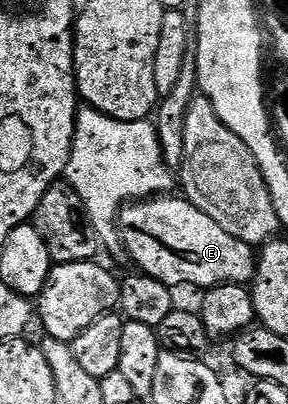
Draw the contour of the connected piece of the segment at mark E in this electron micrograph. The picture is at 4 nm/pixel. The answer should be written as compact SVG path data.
M150 197L144 201L134 201L121 208L121 213L117 216L117 226L121 233L121 246L124 254L126 256L129 254L130 257L141 266L138 268L140 268L144 274L155 277L174 289L180 289L184 283L189 287L201 287L200 289L219 287L223 283L240 283L242 285L252 284L253 280L257 277L257 260L259 258L254 244L239 241L239 237L231 237L231 233L227 233L227 229L223 229L223 225L215 225L215 221L211 221L211 217L207 217L207 213L203 213L194 203L190 203L188 199L184 197L178 197L178 199L169 198L173 197Z

